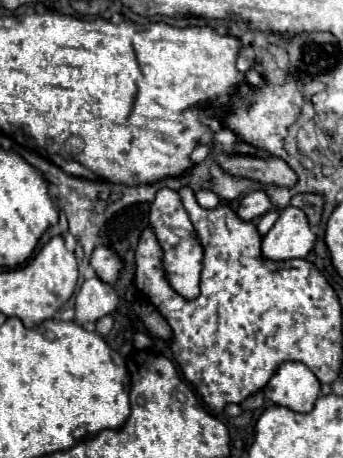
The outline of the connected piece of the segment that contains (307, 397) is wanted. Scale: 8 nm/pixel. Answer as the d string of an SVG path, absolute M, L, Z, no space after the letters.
M284 362L276 368L262 392L278 406L308 412L320 394L320 382L302 362Z

